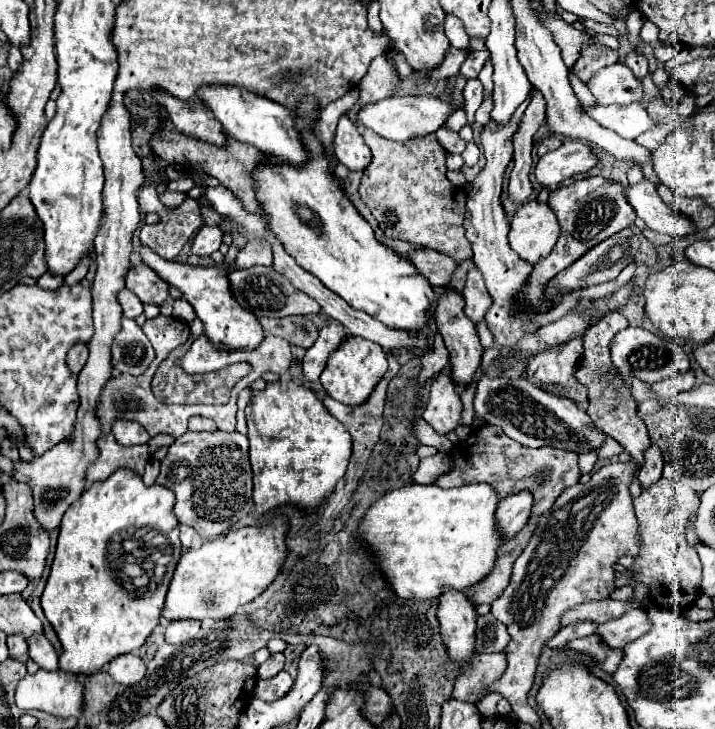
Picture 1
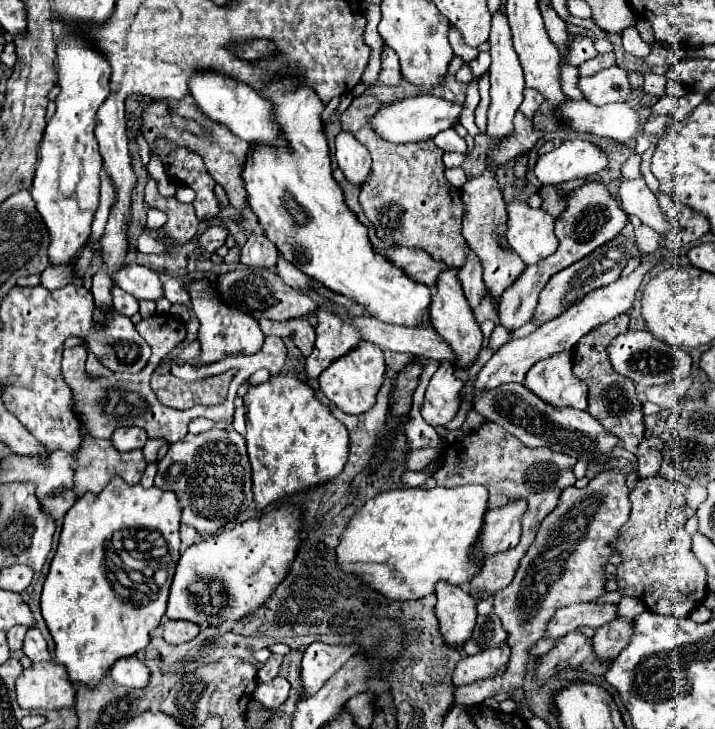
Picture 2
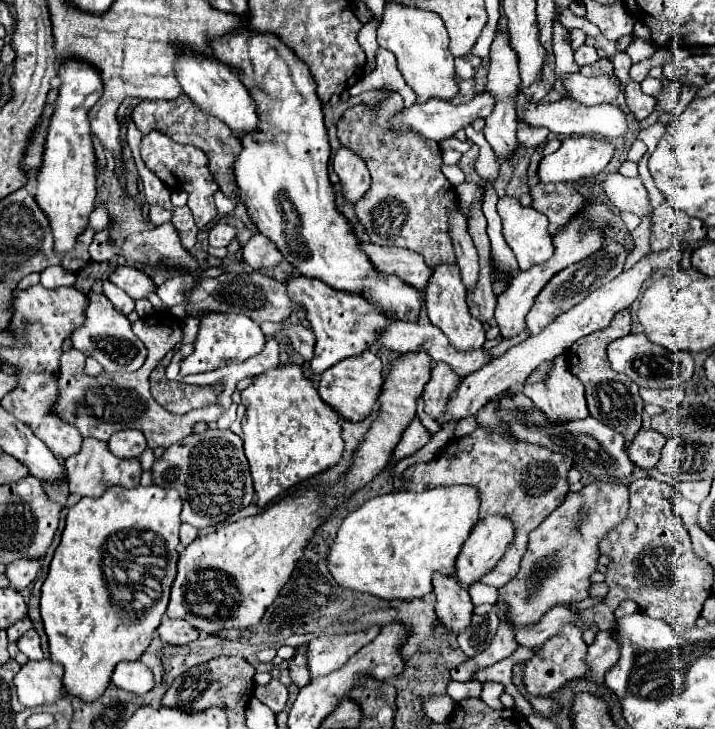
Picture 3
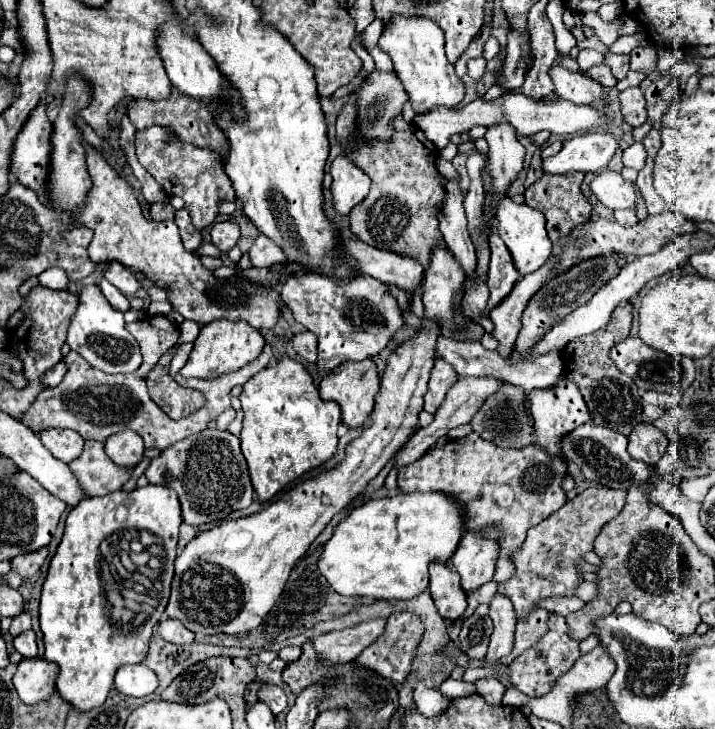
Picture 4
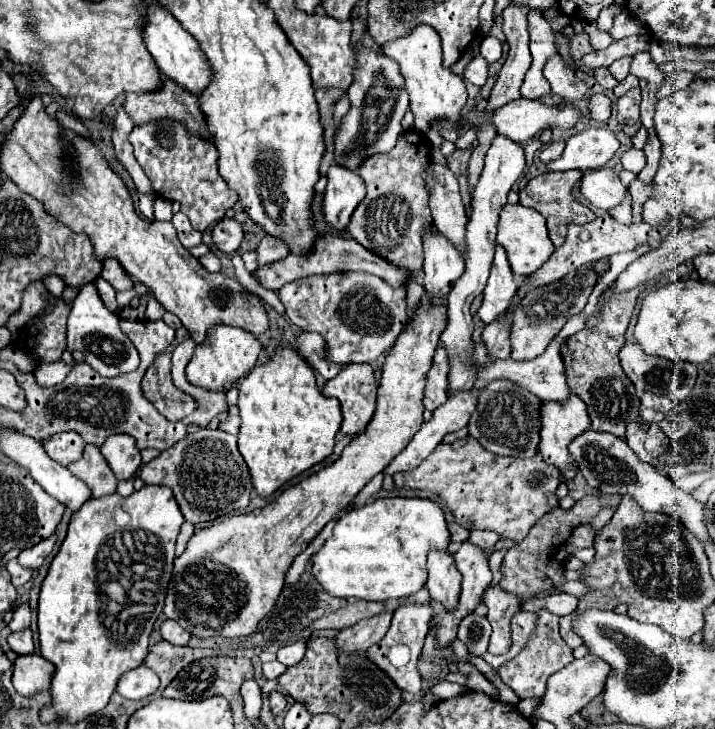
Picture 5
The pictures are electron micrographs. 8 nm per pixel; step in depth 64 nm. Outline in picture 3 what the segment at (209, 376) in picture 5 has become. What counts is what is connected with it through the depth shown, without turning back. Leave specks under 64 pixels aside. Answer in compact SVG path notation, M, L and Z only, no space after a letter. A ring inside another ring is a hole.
M204 316L204 320L200 320L200 332L198 338L194 342L194 352L182 362L180 366L180 374L202 374L202 372L212 372L222 368L224 364L232 364L232 362L244 362L256 354L262 352L264 348L264 334L260 330L260 326L244 316Z

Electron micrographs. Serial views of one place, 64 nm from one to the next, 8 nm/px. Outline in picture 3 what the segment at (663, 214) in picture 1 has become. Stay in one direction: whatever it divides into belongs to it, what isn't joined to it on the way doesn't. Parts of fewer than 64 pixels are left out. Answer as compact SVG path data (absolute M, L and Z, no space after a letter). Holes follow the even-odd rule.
M614 172L614 174L608 174L600 186L606 194L608 204L616 206L618 210L632 212L640 218L652 212L648 204L648 192L642 186L640 178L624 178L622 174Z

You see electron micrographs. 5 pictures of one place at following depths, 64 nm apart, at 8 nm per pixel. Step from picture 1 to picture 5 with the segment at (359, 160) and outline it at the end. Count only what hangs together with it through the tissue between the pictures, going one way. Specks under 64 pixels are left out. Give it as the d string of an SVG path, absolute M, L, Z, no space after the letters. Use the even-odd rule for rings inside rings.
M336 164L330 166L326 178L328 184L322 196L322 218L328 224L328 228L344 232L354 208L366 194L366 188L356 172L336 168Z

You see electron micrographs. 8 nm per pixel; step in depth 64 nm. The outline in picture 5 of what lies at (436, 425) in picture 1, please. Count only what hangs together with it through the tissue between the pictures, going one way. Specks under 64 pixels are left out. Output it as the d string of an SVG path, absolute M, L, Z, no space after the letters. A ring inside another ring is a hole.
M438 346L432 366L428 370L428 376L426 376L426 388L424 388L426 410L436 410L448 400L446 388L448 388L448 356L446 356L446 350Z

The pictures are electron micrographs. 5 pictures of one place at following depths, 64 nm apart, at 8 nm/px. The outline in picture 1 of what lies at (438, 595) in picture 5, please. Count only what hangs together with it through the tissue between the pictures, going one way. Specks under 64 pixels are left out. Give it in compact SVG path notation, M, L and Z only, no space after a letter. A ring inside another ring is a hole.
M444 588L440 594L436 616L440 622L440 634L446 644L446 652L452 660L464 666L476 654L472 652L478 618L474 604L470 604L464 592Z

